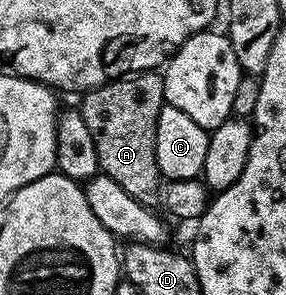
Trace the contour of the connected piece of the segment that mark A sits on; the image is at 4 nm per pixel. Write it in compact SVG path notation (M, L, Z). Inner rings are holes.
M158 71L135 73L129 77L119 77L98 89L91 89L81 98L80 112L92 133L92 141L96 147L96 159L99 170L107 173L132 199L141 205L157 206L160 201L160 190L164 185L164 178L160 167L156 163L156 119L160 115L166 92L162 86L163 74Z

